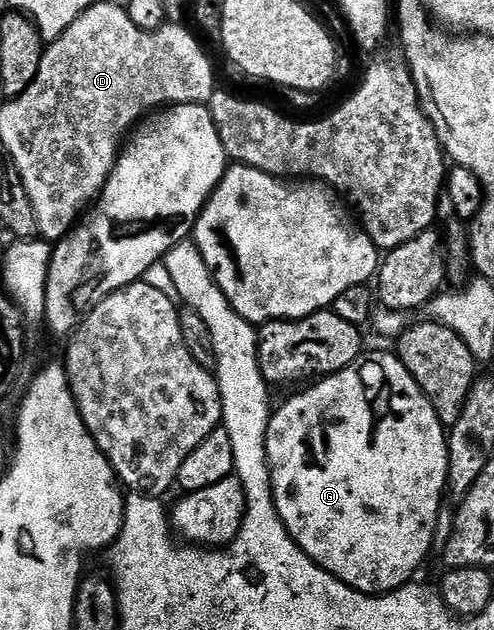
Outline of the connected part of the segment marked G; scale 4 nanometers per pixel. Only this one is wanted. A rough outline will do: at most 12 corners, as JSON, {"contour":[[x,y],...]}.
{"contour":[[398,355],[271,414],[277,514],[353,590],[432,555],[449,436]]}

